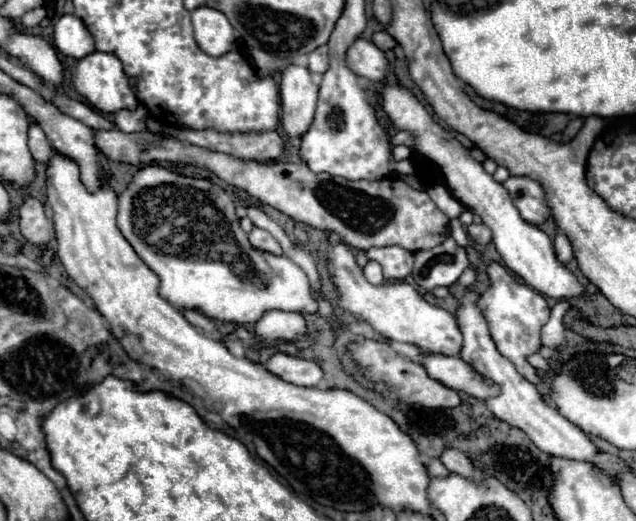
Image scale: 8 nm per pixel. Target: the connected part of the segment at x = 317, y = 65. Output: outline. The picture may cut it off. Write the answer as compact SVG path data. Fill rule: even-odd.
M319 46L315 52L309 54L309 70L323 74L329 68L329 58L327 58L327 46Z

